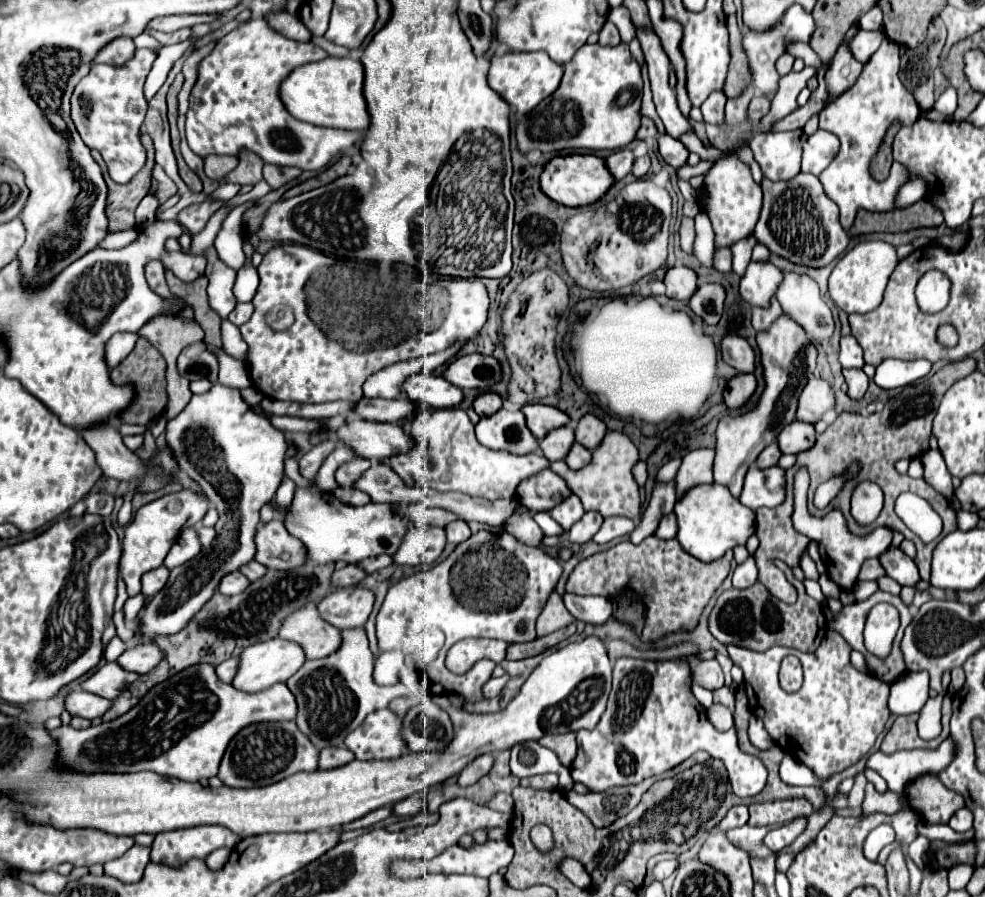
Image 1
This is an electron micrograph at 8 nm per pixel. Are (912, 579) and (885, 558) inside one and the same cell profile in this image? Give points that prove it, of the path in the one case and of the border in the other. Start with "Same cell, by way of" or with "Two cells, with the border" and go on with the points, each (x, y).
Same cell, by way of (895, 573)

